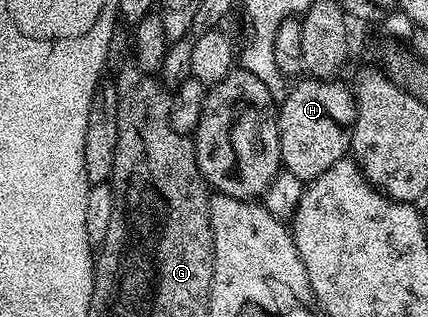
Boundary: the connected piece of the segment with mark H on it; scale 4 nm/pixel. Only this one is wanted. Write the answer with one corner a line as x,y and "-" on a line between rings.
312,77
302,78
301,81
280,104
277,128
284,170
295,173
295,177
303,181
312,181
350,154
353,126
357,120
357,101
350,88
348,91
343,84
337,83
341,81

